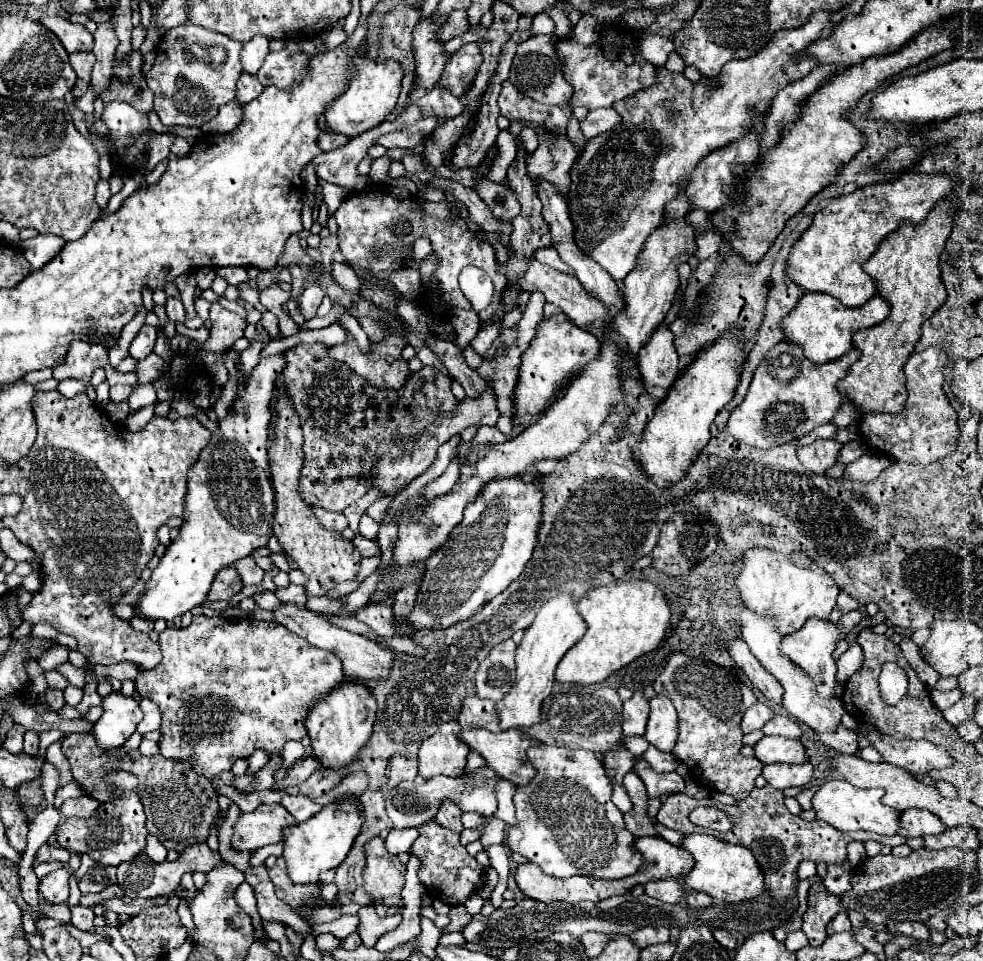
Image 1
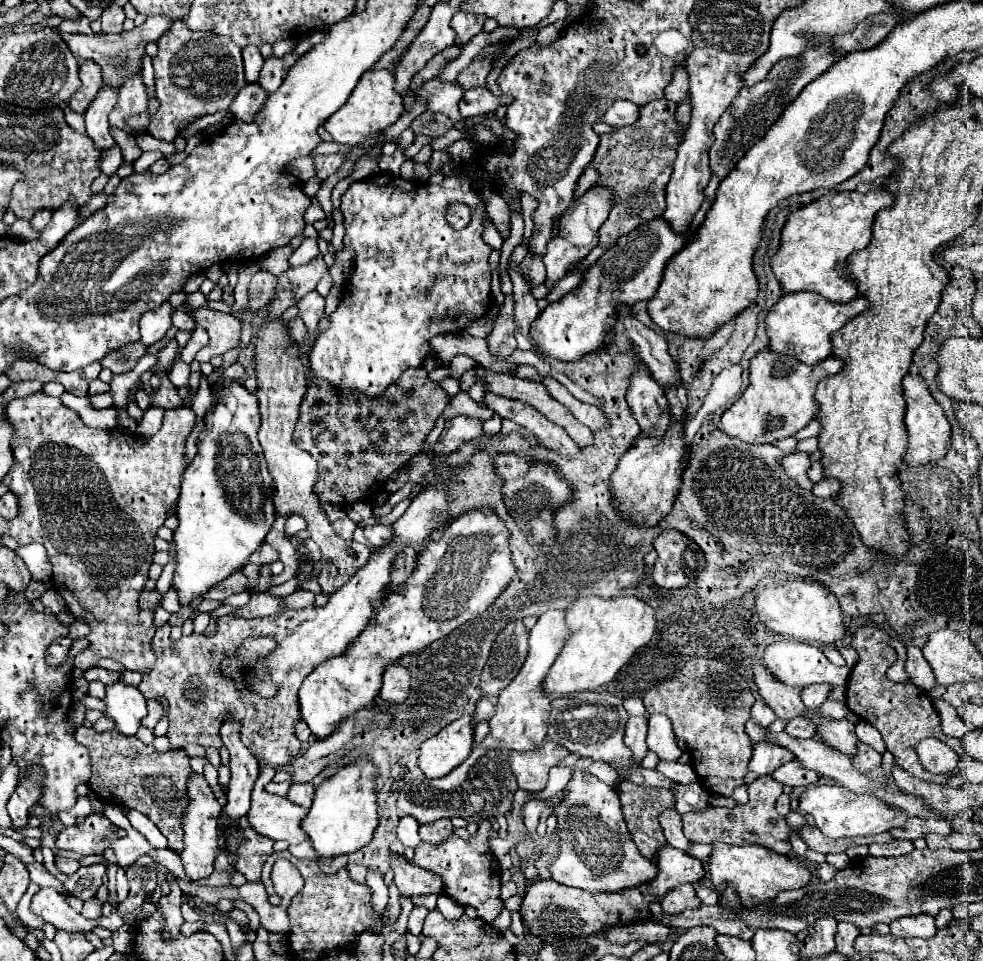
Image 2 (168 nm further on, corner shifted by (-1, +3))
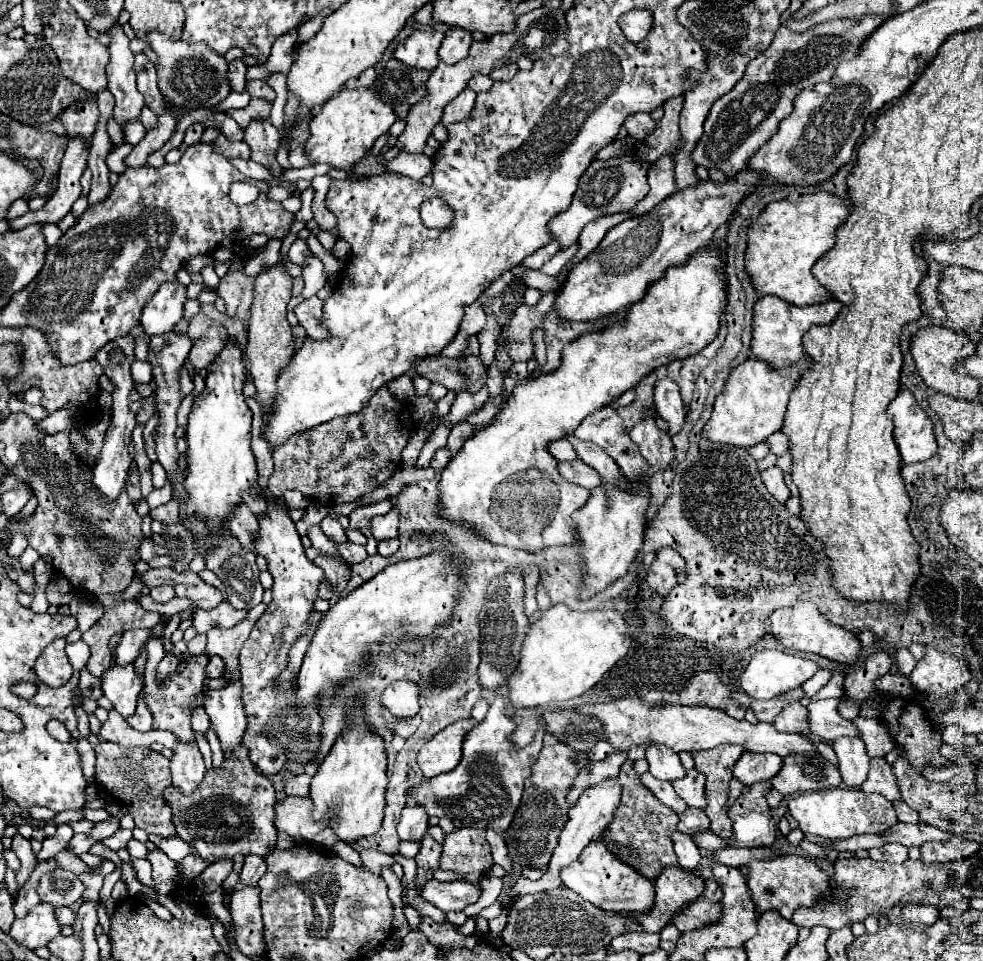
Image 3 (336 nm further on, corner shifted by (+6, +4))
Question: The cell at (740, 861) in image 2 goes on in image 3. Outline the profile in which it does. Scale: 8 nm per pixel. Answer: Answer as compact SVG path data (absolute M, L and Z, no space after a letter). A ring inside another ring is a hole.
M775 855L771 859L753 859L747 863L745 879L757 913L775 909L785 919L791 919L797 907L811 907L815 903L815 897L819 897L821 893L829 893L829 877L817 867L813 859L805 859L799 855Z

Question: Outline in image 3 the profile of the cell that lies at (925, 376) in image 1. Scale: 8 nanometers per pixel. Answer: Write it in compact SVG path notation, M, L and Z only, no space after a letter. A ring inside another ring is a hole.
M909 389L897 393L889 403L889 413L893 415L893 435L903 463L919 463L937 453L933 421L927 417L925 409L919 407Z

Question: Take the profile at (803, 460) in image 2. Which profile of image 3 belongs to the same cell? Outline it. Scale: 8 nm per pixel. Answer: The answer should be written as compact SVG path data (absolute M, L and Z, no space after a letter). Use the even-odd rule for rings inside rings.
M777 465L765 469L765 471L761 473L761 477L763 477L765 487L771 491L771 495L775 495L777 501L783 501L783 503L785 503L785 501L791 497L789 487L785 485L785 479L783 479L783 471L781 471Z

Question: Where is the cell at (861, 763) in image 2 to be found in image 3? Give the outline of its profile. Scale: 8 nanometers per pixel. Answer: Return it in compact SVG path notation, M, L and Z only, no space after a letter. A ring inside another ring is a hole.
M873 757L869 763L871 763L869 773L867 773L865 783L861 783L861 789L865 793L877 791L877 793L885 795L889 801L901 799L897 783L895 783L895 775L891 773L891 765L883 757Z

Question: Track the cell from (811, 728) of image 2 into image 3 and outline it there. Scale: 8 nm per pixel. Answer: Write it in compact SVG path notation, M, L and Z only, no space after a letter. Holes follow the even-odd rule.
M825 699L811 703L807 729L809 737L819 737L825 743L845 735L857 737L857 727L853 727L853 721L847 721L839 715L839 703L841 699Z

